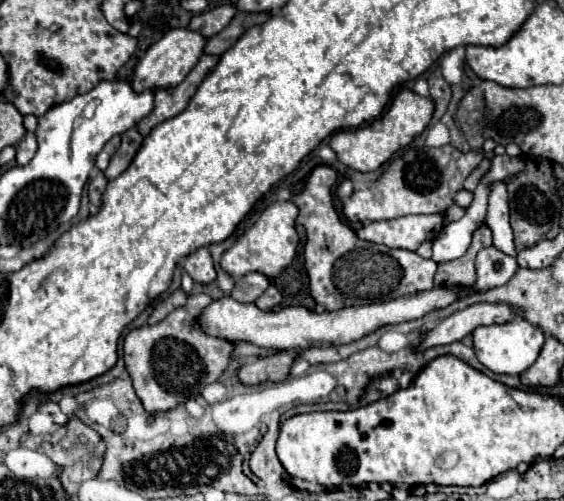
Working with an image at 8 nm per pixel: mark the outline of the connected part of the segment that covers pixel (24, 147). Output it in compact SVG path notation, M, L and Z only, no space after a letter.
M26 133L26 137L24 137L24 139L18 143L18 147L16 147L16 163L18 163L18 165L26 165L26 163L34 157L36 149L38 149L36 135L34 135L34 133Z

